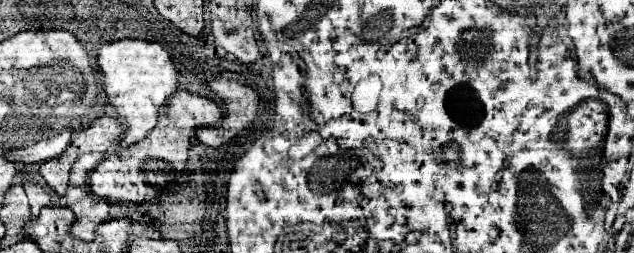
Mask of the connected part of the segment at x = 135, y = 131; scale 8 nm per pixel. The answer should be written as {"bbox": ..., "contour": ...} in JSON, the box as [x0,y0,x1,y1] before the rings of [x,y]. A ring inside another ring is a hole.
{"bbox":[96,39,178,147],"contour":[[[122,39],[122,41],[106,43],[98,51],[96,61],[102,73],[100,83],[108,103],[116,107],[118,117],[124,121],[122,147],[126,147],[146,137],[146,133],[156,125],[158,109],[176,91],[178,71],[160,43]]]}

